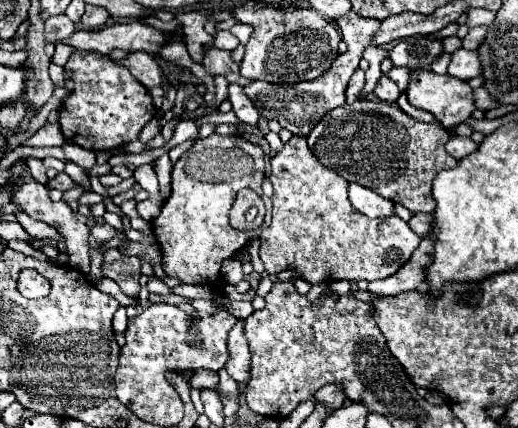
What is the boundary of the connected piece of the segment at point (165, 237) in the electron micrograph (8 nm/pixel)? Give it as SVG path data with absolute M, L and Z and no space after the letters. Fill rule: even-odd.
M210 135L182 153L172 169L172 195L164 201L162 213L152 221L152 231L160 243L166 275L178 277L184 283L202 283L220 289L220 265L224 259L242 251L252 239L258 239L270 223L272 199L262 193L264 183L264 153L260 145L246 141L242 135ZM240 189L254 189L266 203L266 219L254 230L254 235L235 235L228 223L230 207Z

